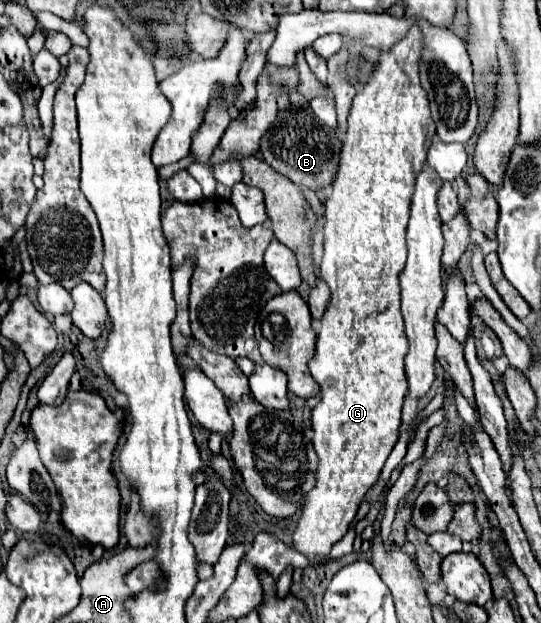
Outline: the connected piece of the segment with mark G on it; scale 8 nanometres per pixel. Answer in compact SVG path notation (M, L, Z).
M412 26L406 38L394 44L390 52L380 54L372 78L354 96L348 116L348 132L340 154L340 168L332 184L330 200L326 202L320 278L330 286L332 300L320 320L316 356L310 362L310 372L320 384L320 402L312 410L314 450L320 462L316 470L316 488L308 492L302 518L294 532L294 550L308 556L312 566L318 566L314 556L324 558L348 532L348 526L358 512L358 504L378 482L382 466L398 440L402 402L408 392L404 372L408 340L400 314L400 270L404 270L406 262L404 230L408 224L416 174L422 170L428 146L436 134L436 126L430 118L428 96L420 86L418 76L420 52L422 34L418 26Z

